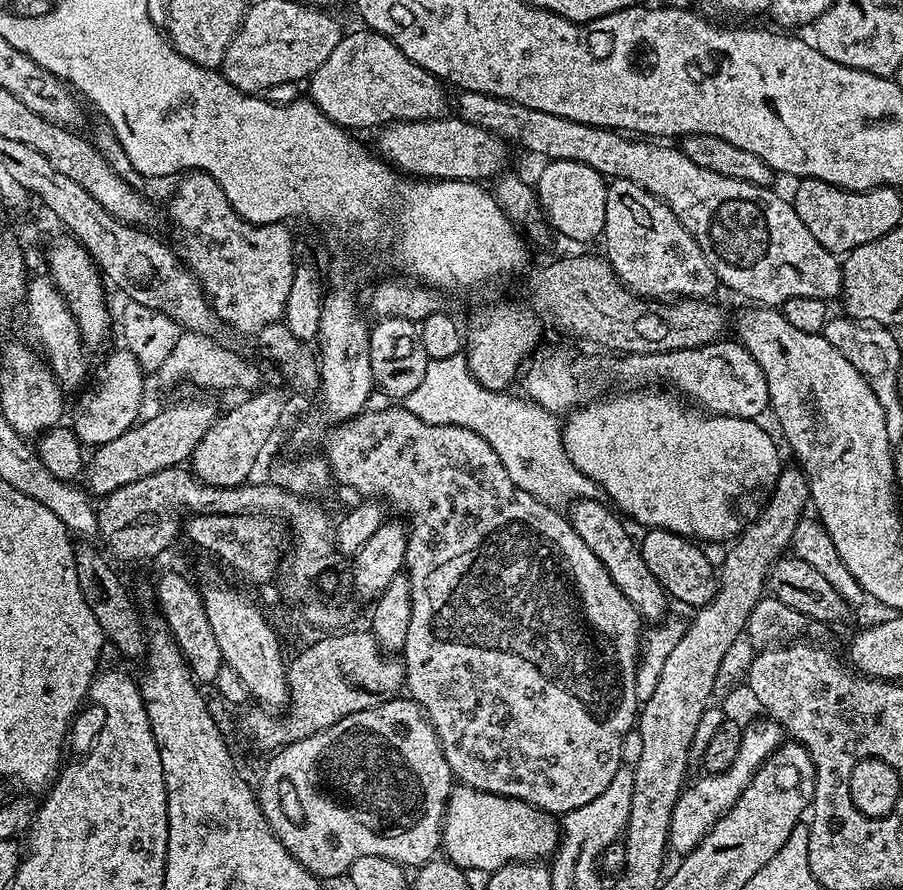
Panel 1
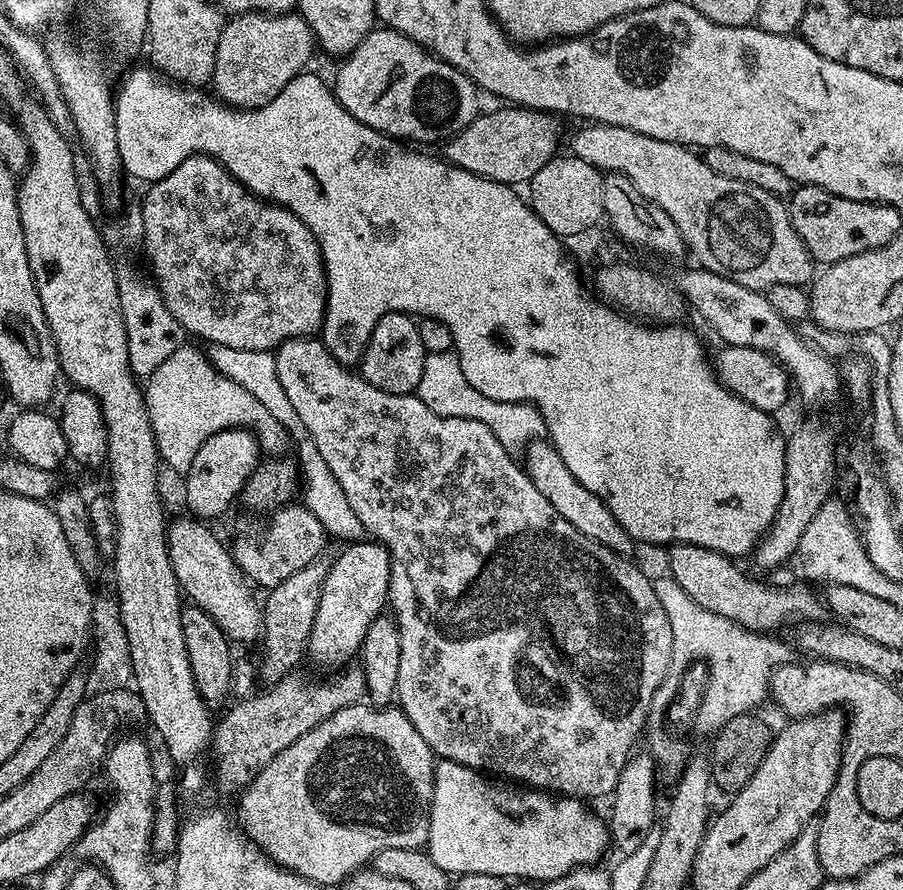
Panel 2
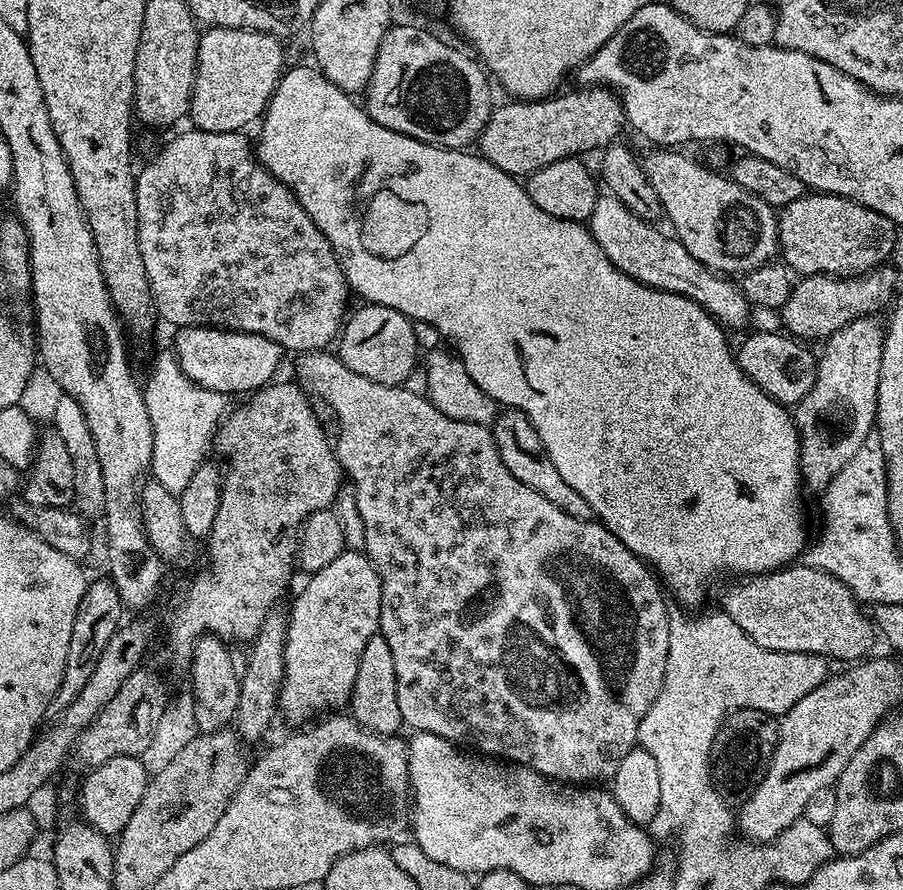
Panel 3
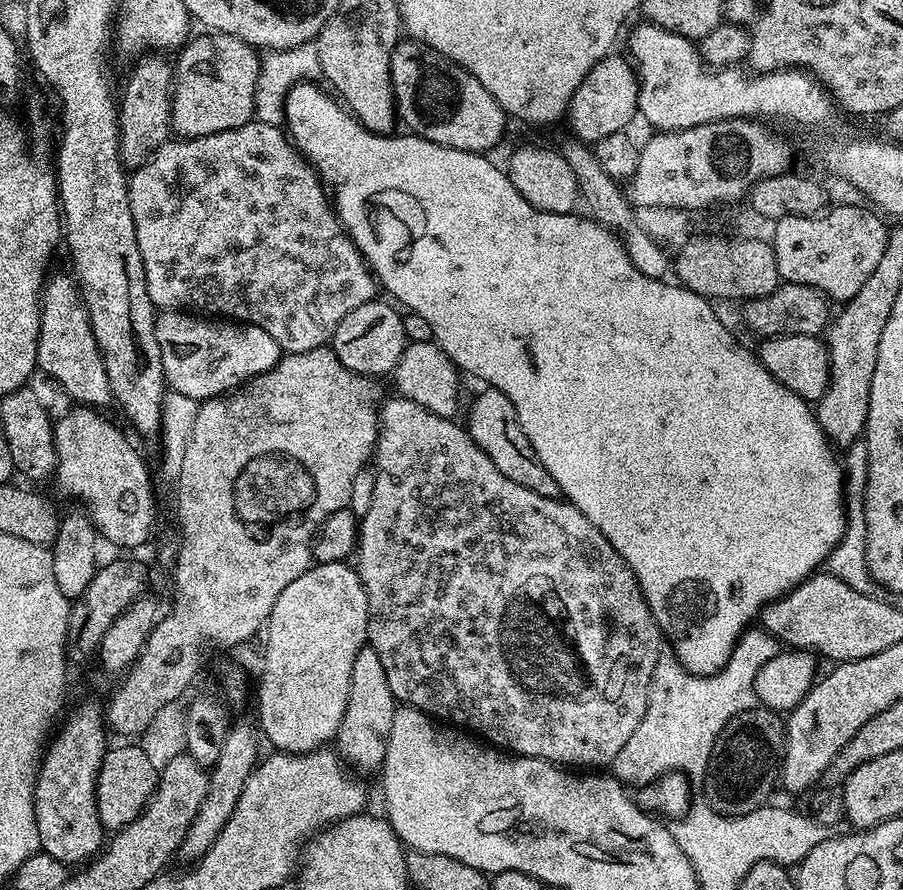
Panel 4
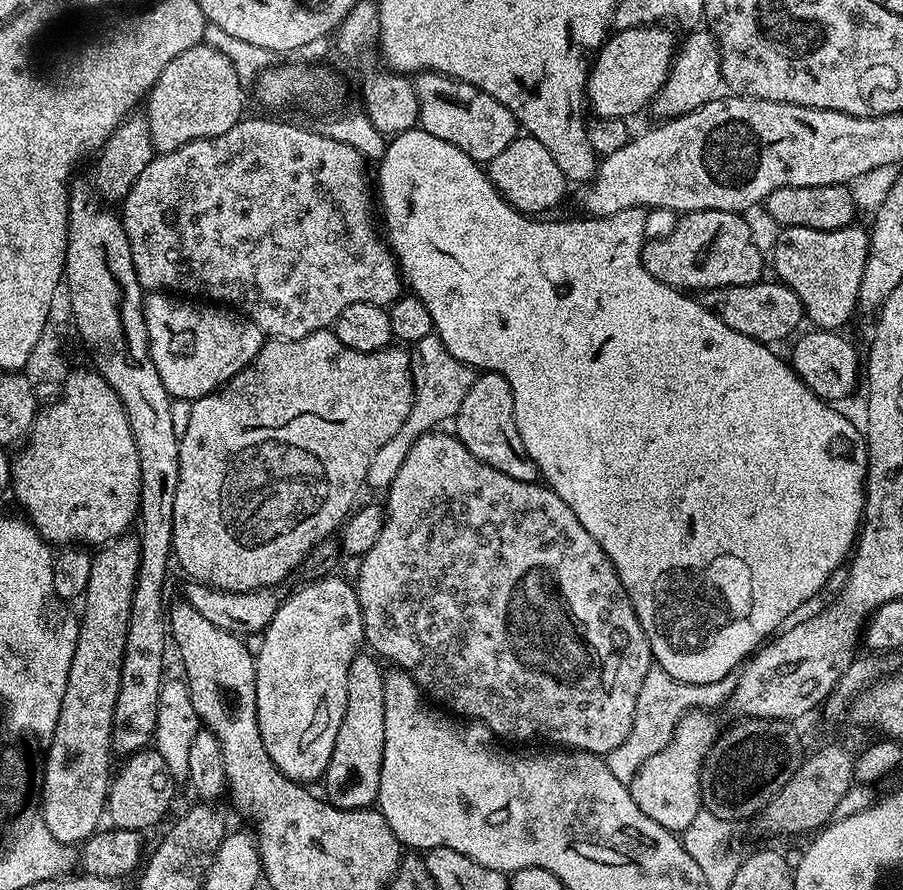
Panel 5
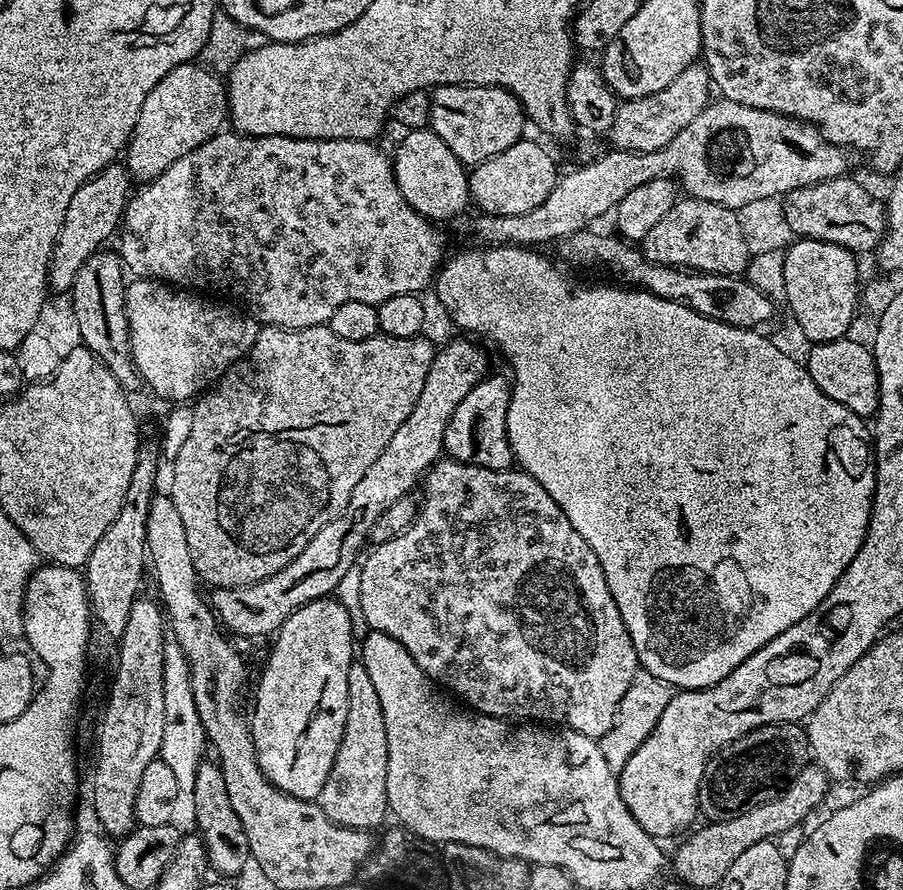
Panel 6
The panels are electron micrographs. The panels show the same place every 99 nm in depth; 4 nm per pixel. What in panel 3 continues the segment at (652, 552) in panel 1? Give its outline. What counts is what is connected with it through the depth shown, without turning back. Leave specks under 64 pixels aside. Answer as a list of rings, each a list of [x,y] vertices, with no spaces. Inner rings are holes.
[[[796,562],[791,566],[777,568],[775,572],[766,572],[762,576],[745,576],[732,583],[736,584],[730,585],[724,592],[722,610],[734,618],[734,622],[738,622],[744,633],[758,642],[758,646],[766,650],[818,654],[828,657],[832,662],[860,662],[871,653],[868,651],[872,643],[877,643],[878,633],[861,601],[856,599],[856,595],[845,584],[838,582],[838,578],[822,570],[814,570],[802,562]]]

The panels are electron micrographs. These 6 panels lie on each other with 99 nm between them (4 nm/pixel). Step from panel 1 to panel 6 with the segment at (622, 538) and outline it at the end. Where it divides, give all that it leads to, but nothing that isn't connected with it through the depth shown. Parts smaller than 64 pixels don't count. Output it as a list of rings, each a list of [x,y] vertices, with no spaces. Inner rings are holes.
[[[489,374],[478,381],[458,402],[454,414],[450,414],[450,422],[444,431],[443,451],[453,460],[464,464],[477,464],[490,470],[507,472],[513,467],[514,457],[510,438],[508,437],[508,407],[512,390],[509,381],[500,376]]]

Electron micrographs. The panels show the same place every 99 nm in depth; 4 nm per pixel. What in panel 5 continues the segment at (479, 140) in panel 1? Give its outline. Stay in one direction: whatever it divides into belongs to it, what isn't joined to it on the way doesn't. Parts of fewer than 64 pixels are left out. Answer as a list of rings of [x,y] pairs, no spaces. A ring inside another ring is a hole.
[[[664,26],[631,28],[609,35],[590,64],[586,104],[601,120],[629,118],[649,107],[668,80],[674,59],[674,40]]]

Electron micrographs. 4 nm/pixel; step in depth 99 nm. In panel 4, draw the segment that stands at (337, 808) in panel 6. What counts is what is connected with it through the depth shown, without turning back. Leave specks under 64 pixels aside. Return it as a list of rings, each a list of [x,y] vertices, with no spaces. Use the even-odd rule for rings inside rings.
[[[367,646],[358,650],[358,658],[354,658],[354,667],[350,670],[346,714],[342,714],[334,741],[335,751],[339,752],[345,765],[351,766],[357,773],[383,769],[390,725],[394,723],[397,707],[398,701],[392,697],[390,681],[386,679],[386,670],[378,659],[378,650]]]

